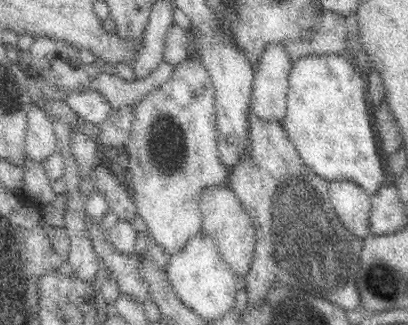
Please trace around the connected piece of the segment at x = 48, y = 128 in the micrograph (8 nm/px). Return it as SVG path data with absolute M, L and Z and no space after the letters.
M36 104L29 107L24 136L25 153L42 163L49 155L58 151L57 139L52 127L52 116Z

